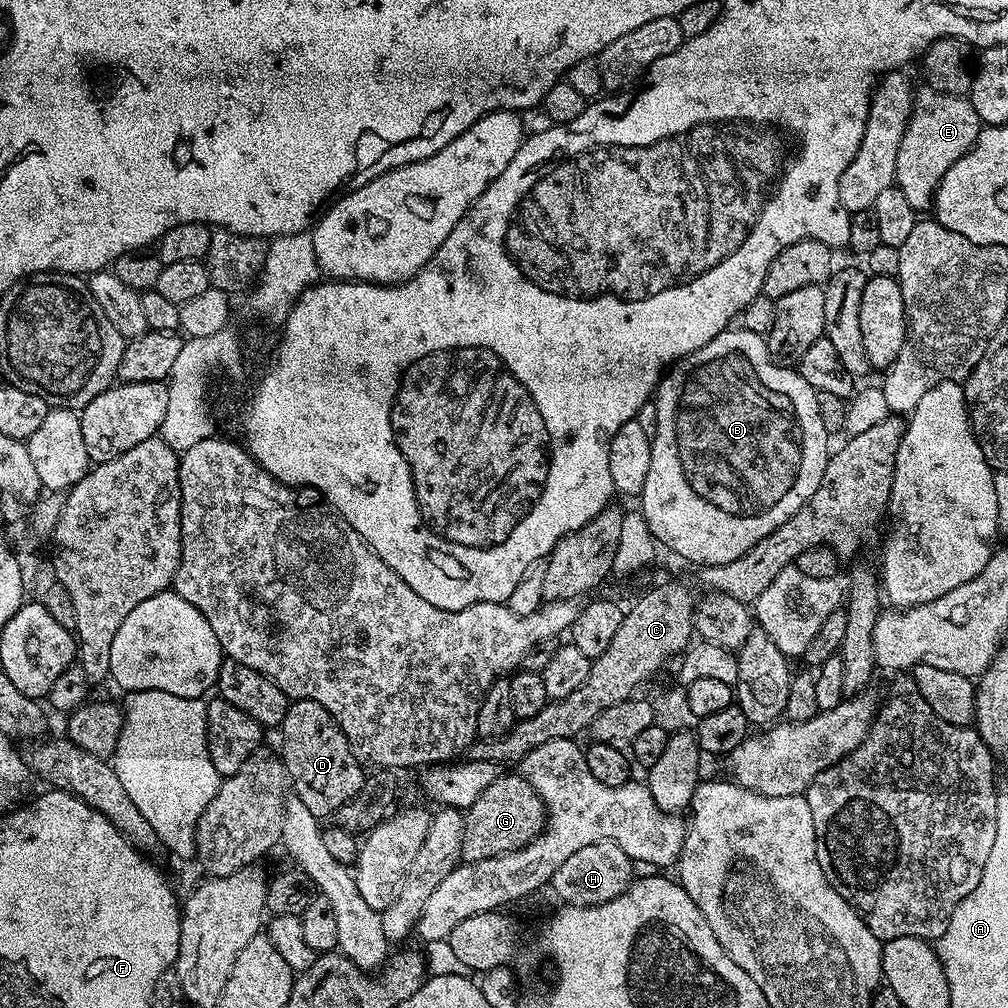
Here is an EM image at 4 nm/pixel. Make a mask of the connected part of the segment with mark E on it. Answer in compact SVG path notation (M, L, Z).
M927 86L917 87L912 98L912 113L908 119L906 130L902 134L902 146L898 146L898 162L896 163L895 187L902 190L902 195L910 201L910 206L916 208L917 213L924 212L933 207L936 199L936 191L950 166L962 158L962 154L976 145L976 140L980 137L981 122L978 114L974 114L974 106L967 96L955 96L939 92Z

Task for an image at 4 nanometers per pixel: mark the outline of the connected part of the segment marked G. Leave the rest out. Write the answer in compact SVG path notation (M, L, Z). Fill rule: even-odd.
M502 774L486 790L482 798L464 812L461 857L465 861L485 860L526 846L544 830L546 809L534 786L523 776Z

